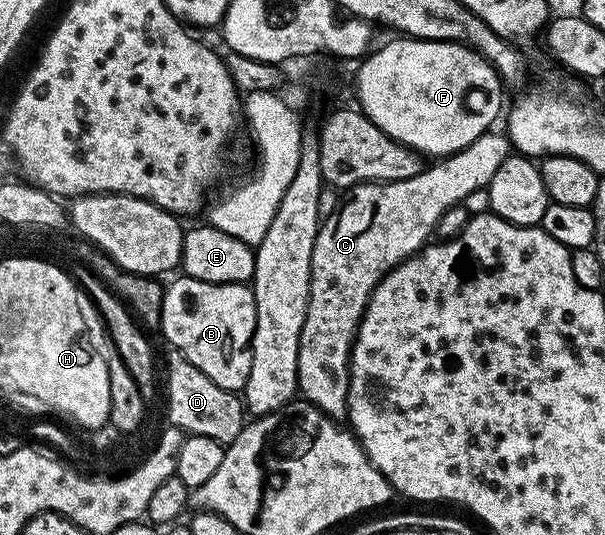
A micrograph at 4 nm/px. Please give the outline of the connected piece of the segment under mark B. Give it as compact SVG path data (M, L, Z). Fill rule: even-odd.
M179 276L163 292L161 334L213 383L239 392L246 387L251 367L251 341L255 331L255 293L250 285L213 284ZM239 310L239 311L235 311ZM247 310L247 314L245 311Z

